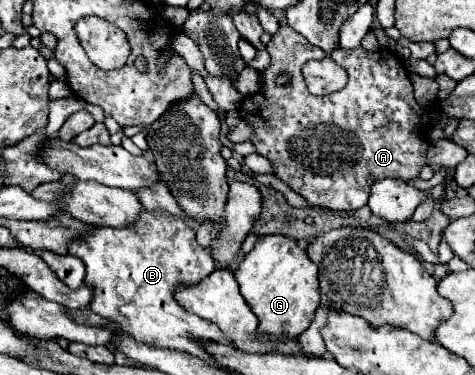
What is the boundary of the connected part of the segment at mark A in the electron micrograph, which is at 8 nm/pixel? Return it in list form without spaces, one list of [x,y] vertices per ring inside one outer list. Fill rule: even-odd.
[[[282,26],[272,36],[266,50],[270,54],[270,66],[260,72],[262,86],[254,96],[246,96],[242,100],[238,114],[252,128],[250,142],[256,146],[256,154],[270,160],[274,174],[284,180],[296,194],[300,194],[310,206],[330,208],[338,212],[354,212],[366,206],[374,180],[398,178],[408,182],[418,178],[420,168],[426,164],[428,152],[428,142],[422,138],[426,108],[414,100],[414,94],[410,96],[410,74],[396,52],[388,48],[368,52],[362,46],[352,50],[334,48],[332,60],[346,68],[348,84],[340,92],[328,96],[312,96],[306,90],[306,82],[300,70],[304,62],[308,62],[310,58],[324,58],[326,52],[308,44],[290,26]],[[282,72],[290,74],[292,82],[288,86],[274,84],[276,76]]]

